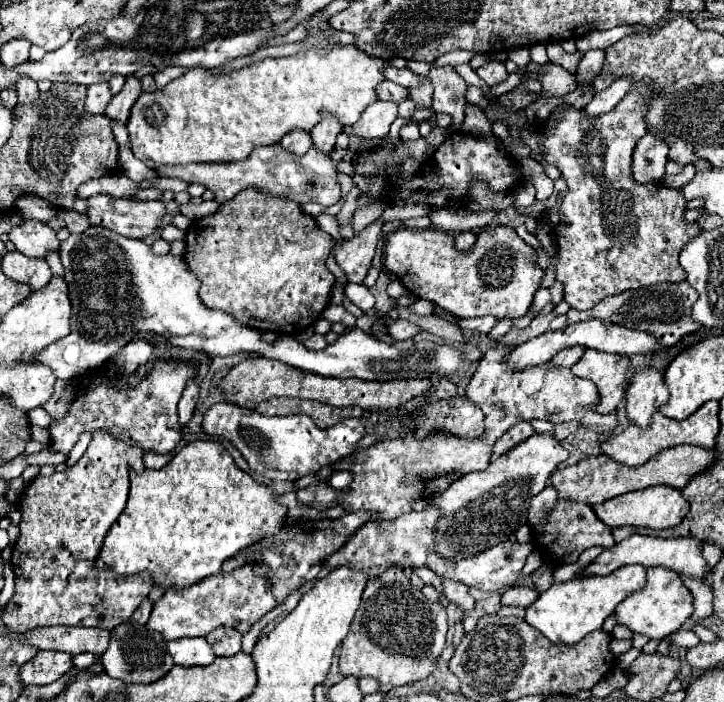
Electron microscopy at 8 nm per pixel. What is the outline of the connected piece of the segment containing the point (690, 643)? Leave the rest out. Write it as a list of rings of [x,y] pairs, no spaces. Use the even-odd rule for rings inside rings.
[[[679,630],[679,632],[675,632],[675,634],[669,636],[669,638],[671,638],[671,642],[673,642],[675,646],[683,646],[683,648],[693,648],[693,646],[699,644],[699,638],[697,638],[695,632],[691,632],[691,630]]]

